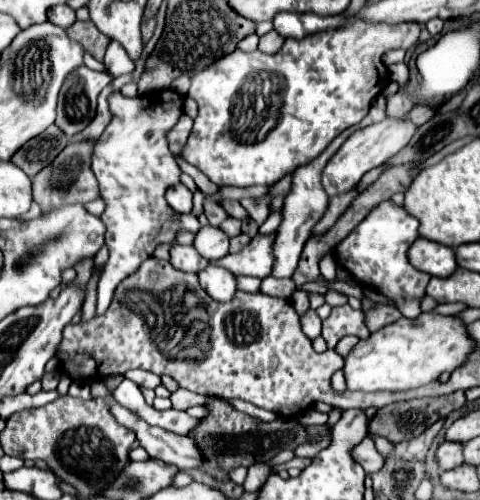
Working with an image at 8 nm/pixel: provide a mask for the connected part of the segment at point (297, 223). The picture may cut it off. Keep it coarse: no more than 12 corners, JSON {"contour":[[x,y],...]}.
{"contour":[[387,100],[293,173],[275,239],[273,277],[291,277],[327,209],[321,169],[349,133],[383,119]]}

